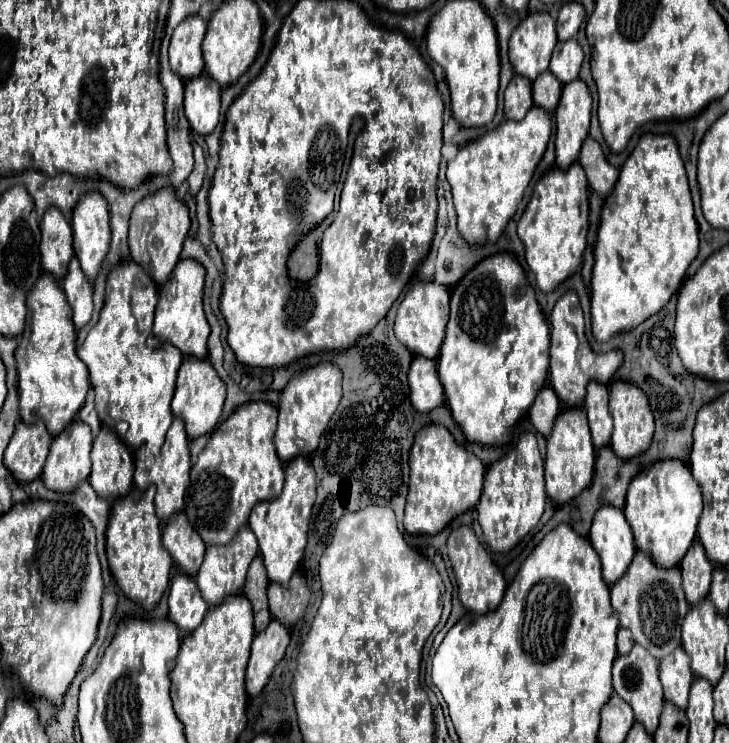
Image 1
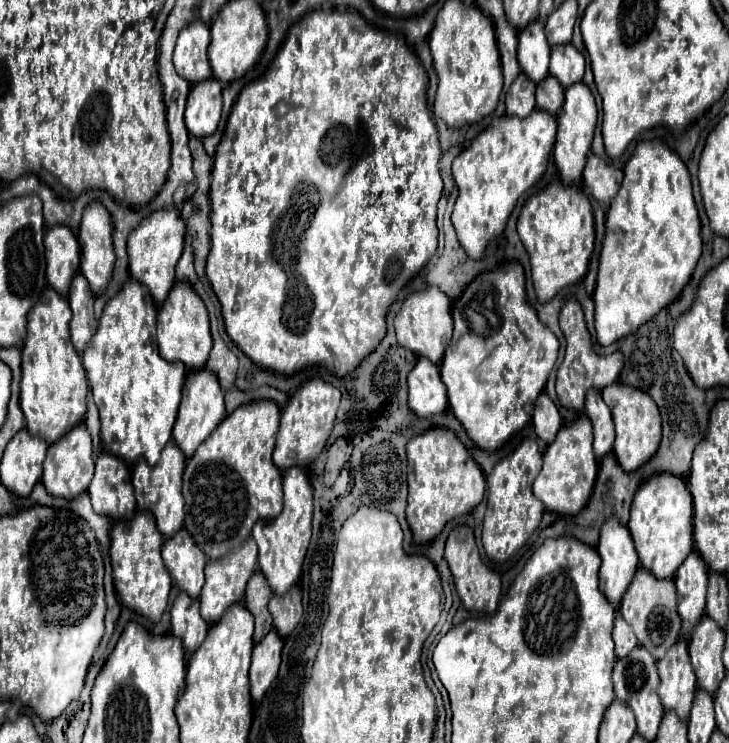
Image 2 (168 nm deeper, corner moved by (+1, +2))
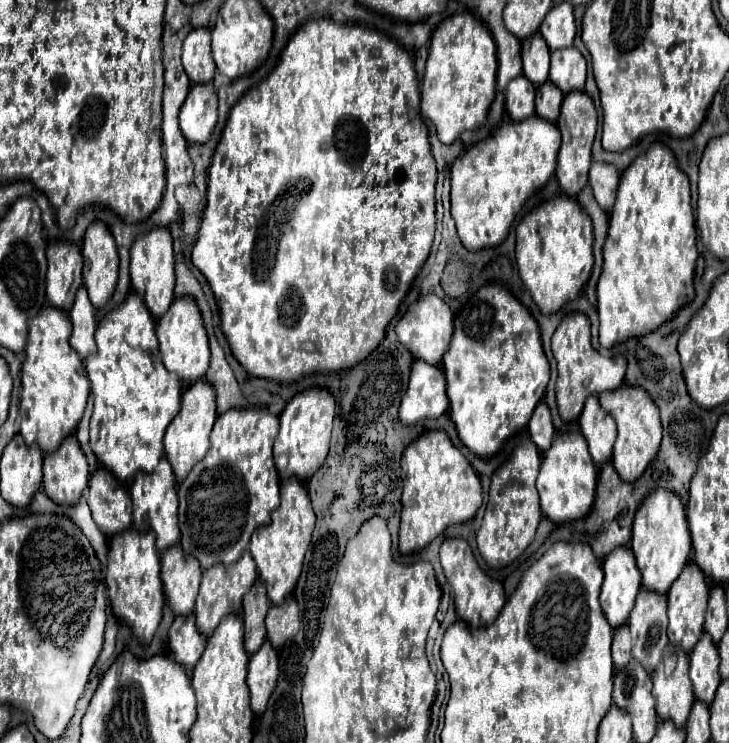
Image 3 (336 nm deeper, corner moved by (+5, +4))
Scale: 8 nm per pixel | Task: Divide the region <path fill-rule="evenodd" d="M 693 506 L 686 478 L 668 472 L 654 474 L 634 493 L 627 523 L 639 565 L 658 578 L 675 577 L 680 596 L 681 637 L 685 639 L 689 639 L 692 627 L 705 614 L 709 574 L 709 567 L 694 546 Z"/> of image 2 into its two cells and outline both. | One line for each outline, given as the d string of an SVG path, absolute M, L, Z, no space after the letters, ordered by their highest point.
M665 472L642 482L634 493L627 523L641 567L661 579L675 577L682 562L695 549L693 506L686 478Z
M695 549L675 572L680 596L678 613L682 620L681 637L685 639L689 639L692 627L705 614L708 574L709 567Z

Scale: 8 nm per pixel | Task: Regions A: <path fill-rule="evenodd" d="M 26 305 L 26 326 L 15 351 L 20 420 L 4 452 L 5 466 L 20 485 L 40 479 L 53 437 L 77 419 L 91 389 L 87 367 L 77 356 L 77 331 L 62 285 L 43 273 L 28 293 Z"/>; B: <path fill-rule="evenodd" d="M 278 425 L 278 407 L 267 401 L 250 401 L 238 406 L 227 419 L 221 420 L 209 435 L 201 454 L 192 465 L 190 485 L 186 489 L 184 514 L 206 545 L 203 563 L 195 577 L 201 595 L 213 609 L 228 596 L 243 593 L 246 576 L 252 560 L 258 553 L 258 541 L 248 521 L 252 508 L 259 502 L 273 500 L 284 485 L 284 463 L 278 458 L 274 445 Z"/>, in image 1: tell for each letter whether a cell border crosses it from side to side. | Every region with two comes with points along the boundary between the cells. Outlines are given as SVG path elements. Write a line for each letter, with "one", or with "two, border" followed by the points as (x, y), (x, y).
A: two, border (20, 420), (30, 424), (39, 419), (52, 437)
B: two, border (247, 525), (243, 526), (227, 543), (209, 544), (206, 546)

